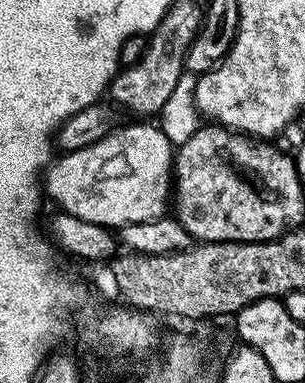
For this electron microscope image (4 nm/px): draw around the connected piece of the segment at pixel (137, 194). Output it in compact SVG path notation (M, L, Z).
M133 121L130 127L118 126L103 141L87 145L87 149L66 151L50 162L43 175L43 191L58 203L60 210L83 221L95 222L99 226L120 229L129 223L151 221L166 214L171 203L171 184L175 179L175 148L167 141L160 126L153 127L149 121Z

